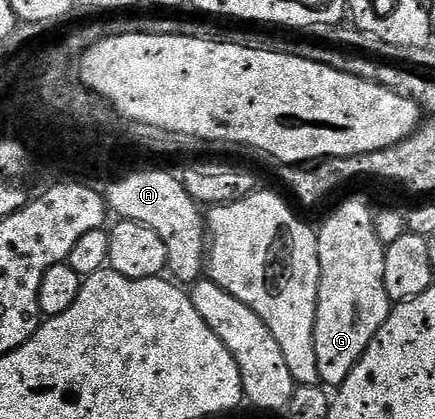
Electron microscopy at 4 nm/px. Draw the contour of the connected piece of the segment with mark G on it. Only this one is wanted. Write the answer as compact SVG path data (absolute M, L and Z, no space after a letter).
M350 199L347 203L342 203L326 220L323 221L322 227L317 228L318 233L318 252L320 253L320 289L318 290L318 304L316 305L316 365L320 368L320 380L327 388L337 389L341 387L344 381L348 381L348 373L352 373L352 369L356 369L356 365L360 361L360 357L364 357L364 353L368 349L368 345L372 345L372 341L376 337L379 329L386 324L386 318L390 315L392 306L388 297L388 289L384 289L384 257L386 256L386 248L380 241L378 236L378 225L376 222L375 208L370 208L362 199Z

